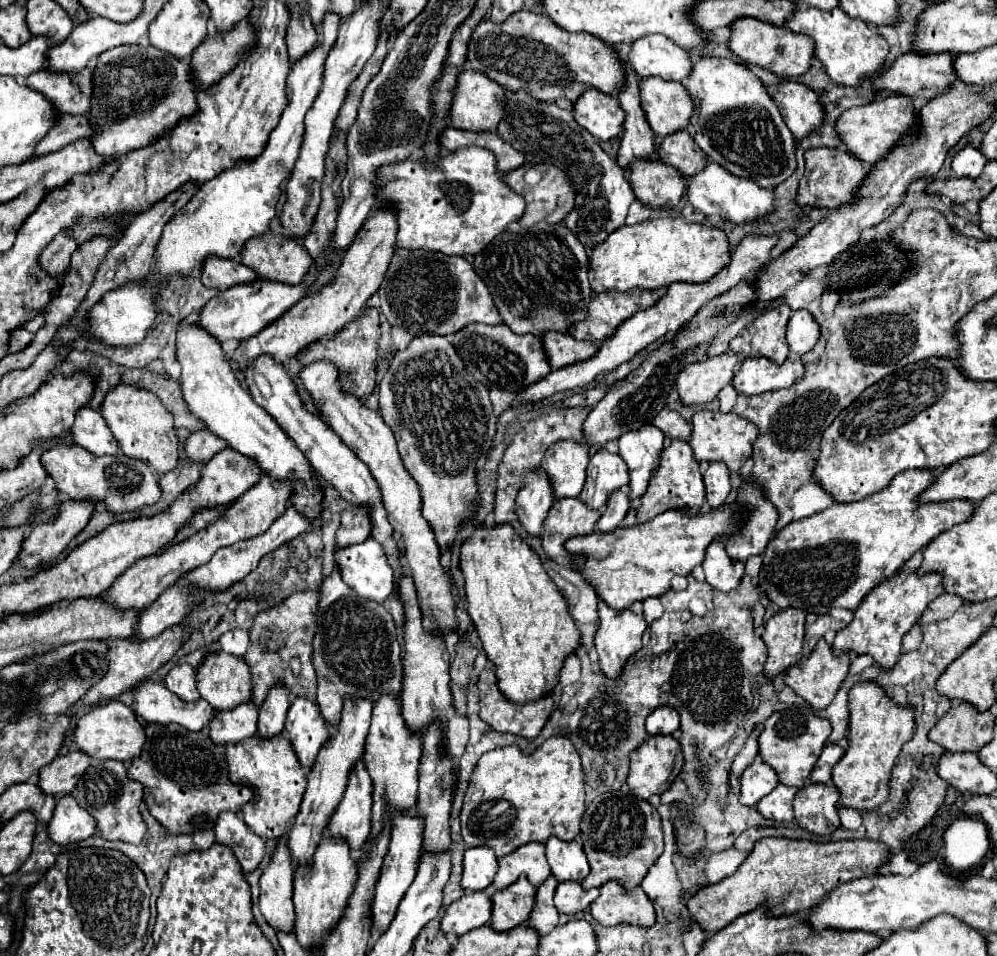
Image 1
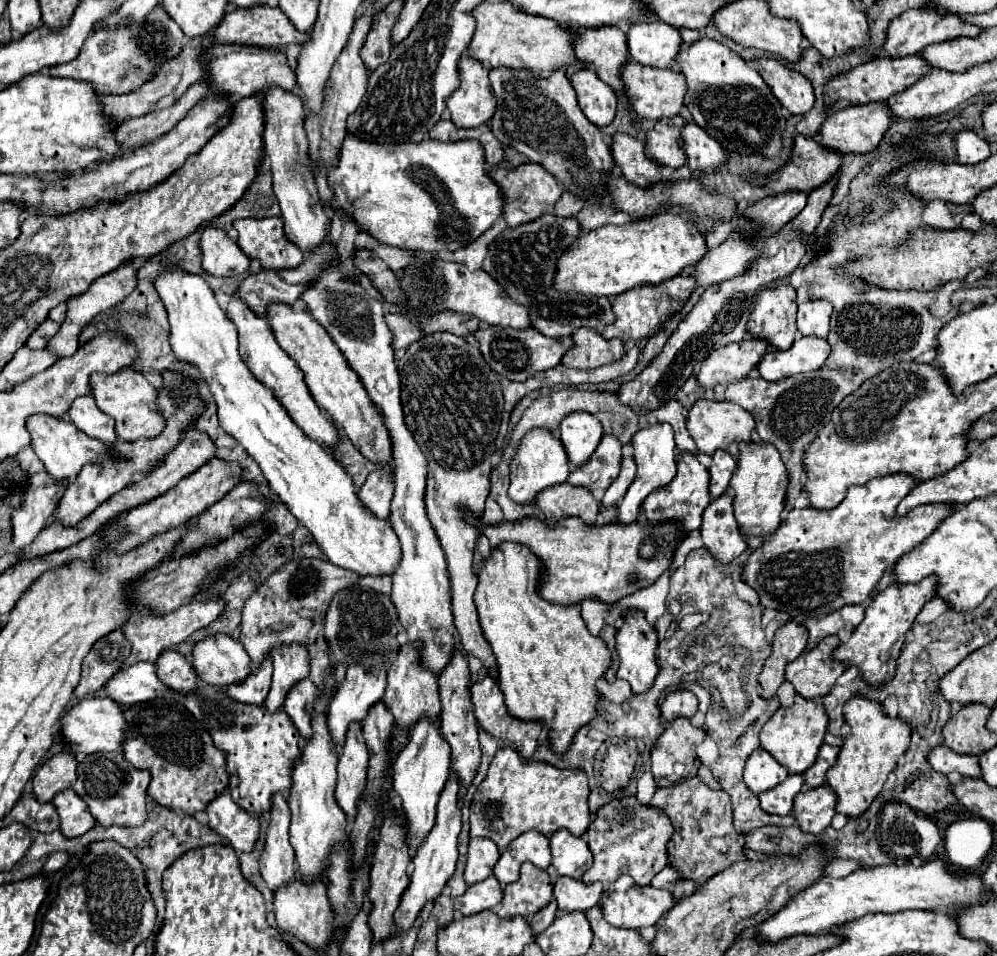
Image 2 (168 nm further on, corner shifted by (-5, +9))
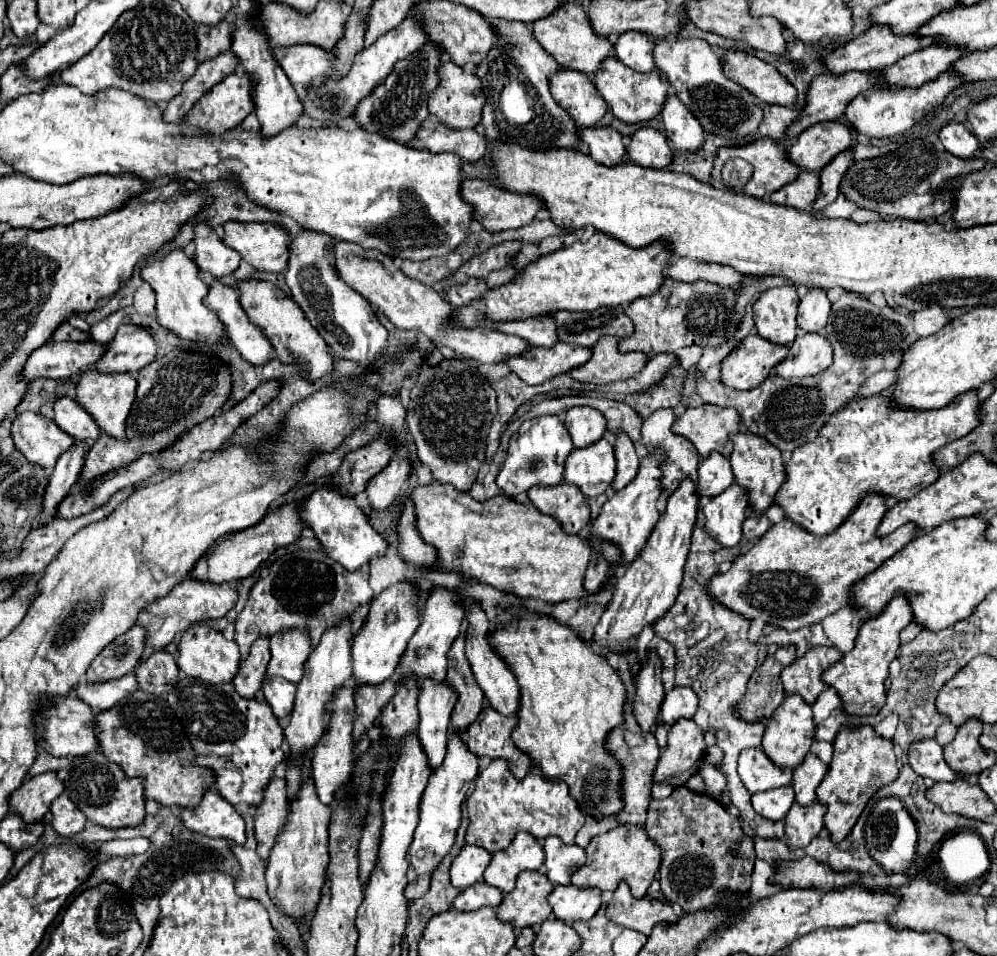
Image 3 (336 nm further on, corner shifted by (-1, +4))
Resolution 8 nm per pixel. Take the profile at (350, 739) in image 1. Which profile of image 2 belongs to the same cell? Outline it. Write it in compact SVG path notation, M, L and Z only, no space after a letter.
M349 666L347 668L345 680L337 688L335 698L331 700L331 704L327 708L327 728L329 728L331 740L337 748L343 746L349 724L351 722L363 722L363 718L367 718L371 706L383 698L383 692L385 692L385 686L387 686L385 676L387 676L385 668L377 668L373 672L367 672L363 666Z

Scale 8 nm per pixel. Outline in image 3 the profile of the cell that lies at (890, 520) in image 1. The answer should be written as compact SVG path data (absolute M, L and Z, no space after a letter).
M867 495L849 519L825 537L811 535L785 519L773 525L749 551L739 555L727 573L715 575L707 585L707 593L723 603L723 607L749 621L763 619L787 631L819 623L827 615L849 605L849 589L853 583L873 573L913 539L917 529L913 523L899 527L887 537L877 537L875 531L885 511L887 505L881 495Z

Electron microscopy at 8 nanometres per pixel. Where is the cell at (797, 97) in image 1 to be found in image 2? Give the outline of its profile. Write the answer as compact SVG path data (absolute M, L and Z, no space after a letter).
M759 58L759 74L769 84L775 98L795 116L805 114L815 104L811 82L795 70L785 68L781 62L771 58Z

